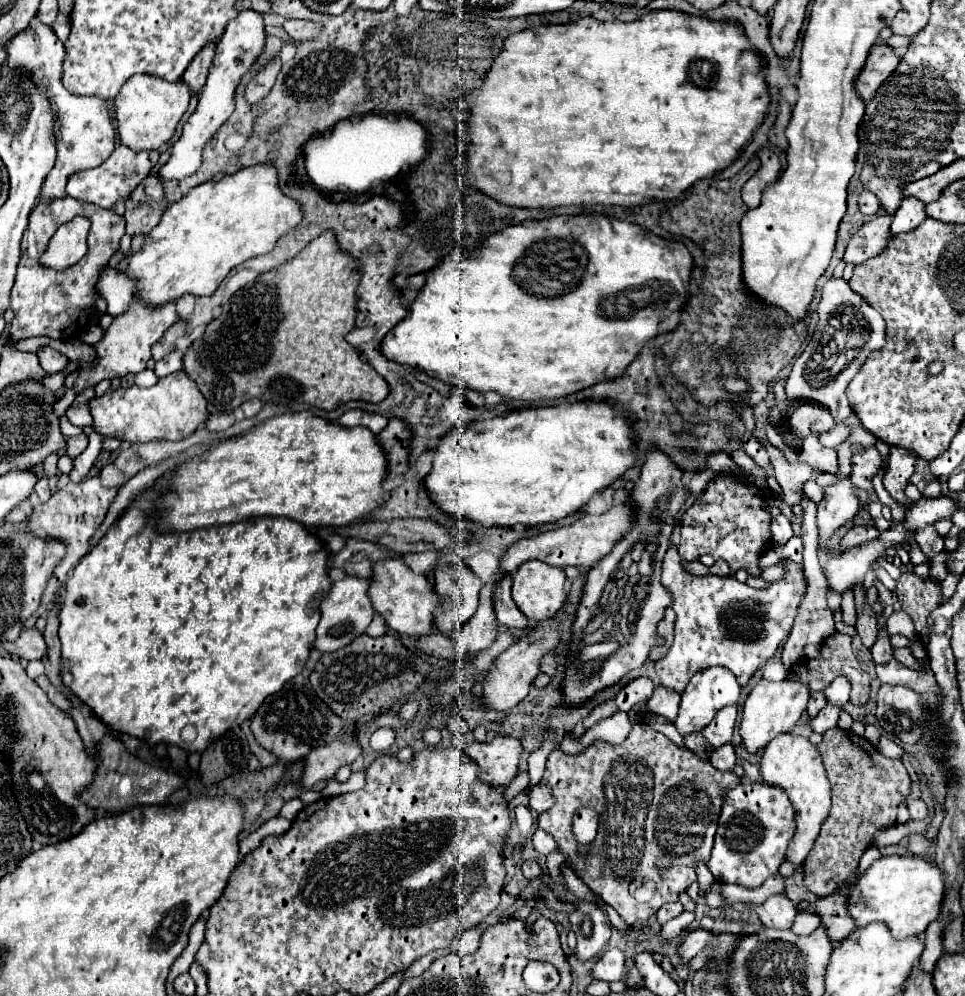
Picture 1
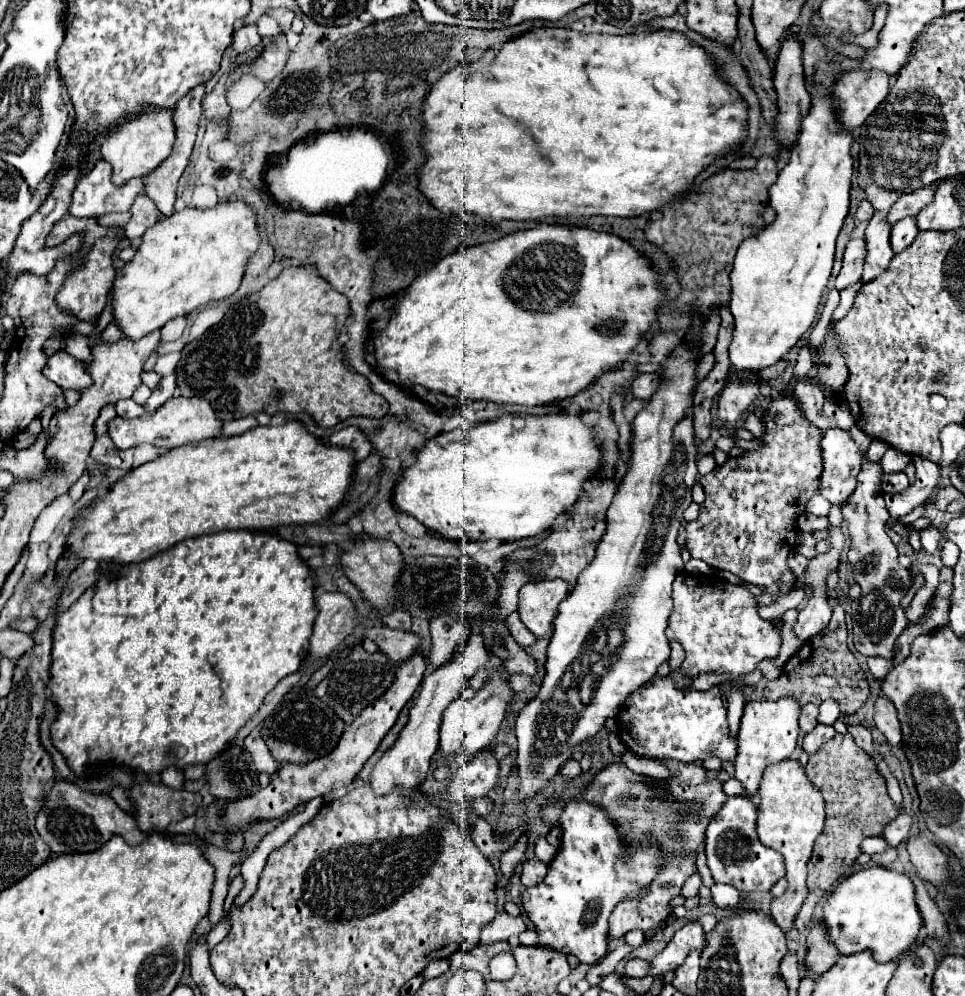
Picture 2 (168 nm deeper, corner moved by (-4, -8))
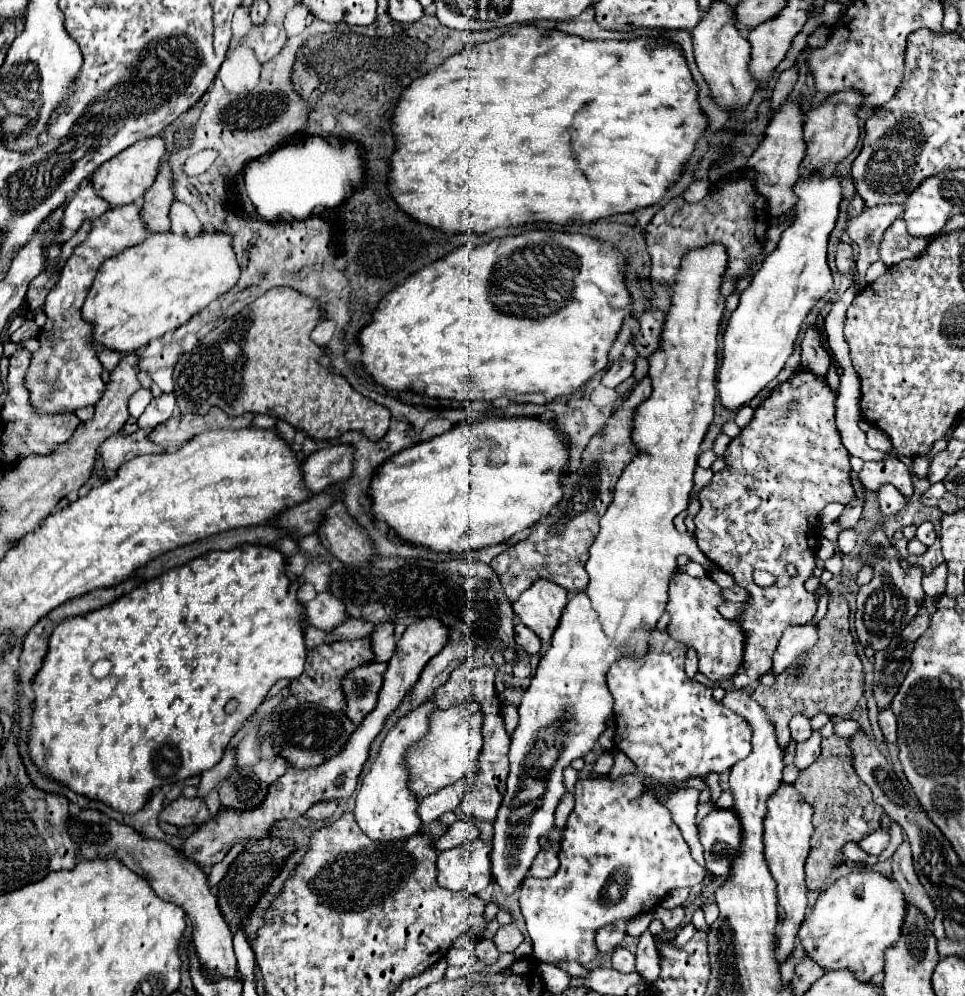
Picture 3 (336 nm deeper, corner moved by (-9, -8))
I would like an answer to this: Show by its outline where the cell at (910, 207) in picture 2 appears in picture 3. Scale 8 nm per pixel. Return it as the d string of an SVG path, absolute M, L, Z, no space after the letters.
M885 204L875 208L865 208L859 216L847 220L847 232L857 244L857 272L861 274L859 282L867 284L865 270L879 260L879 244L885 230L905 212L903 204Z

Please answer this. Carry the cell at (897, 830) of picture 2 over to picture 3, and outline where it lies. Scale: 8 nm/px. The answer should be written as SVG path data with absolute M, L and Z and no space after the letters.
M879 828L877 832L873 832L873 834L869 834L865 840L861 840L859 846L861 846L865 852L869 852L869 854L881 854L881 852L887 848L889 840L891 840L889 830L887 830L887 828Z

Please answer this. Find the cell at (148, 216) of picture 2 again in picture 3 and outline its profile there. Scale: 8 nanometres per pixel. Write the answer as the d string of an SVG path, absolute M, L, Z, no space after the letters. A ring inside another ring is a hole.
M127 204L125 208L107 210L103 216L93 220L93 230L89 238L75 248L71 258L65 262L61 270L61 278L57 286L49 292L45 300L44 313L47 318L45 326L38 335L41 347L33 352L33 364L25 376L25 386L31 392L31 404L45 414L51 412L75 412L83 406L93 406L105 392L105 384L101 380L101 362L95 352L95 344L91 340L93 326L81 314L81 306L89 294L93 278L99 266L109 260L109 256L119 254L127 246L133 246L149 236L149 228L141 220L141 206ZM53 340L53 342L51 342ZM65 342L65 344L57 344ZM57 344L57 354L53 350Z

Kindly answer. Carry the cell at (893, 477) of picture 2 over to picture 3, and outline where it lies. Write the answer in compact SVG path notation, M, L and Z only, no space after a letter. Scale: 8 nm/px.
M887 458L883 462L865 462L863 470L859 472L859 478L865 488L881 488L883 484L893 484L907 498L913 494L911 472L899 458Z

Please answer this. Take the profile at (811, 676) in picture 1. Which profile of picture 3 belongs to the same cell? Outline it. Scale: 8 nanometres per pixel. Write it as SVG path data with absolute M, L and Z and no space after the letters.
M829 596L827 616L819 622L819 640L809 650L799 664L791 664L777 676L773 686L759 684L751 694L767 712L769 720L777 724L777 740L781 748L785 748L791 740L789 736L789 720L795 714L815 716L817 712L827 712L831 716L847 716L851 714L865 692L865 670L861 658L857 656L851 628L849 628L849 606L845 596Z

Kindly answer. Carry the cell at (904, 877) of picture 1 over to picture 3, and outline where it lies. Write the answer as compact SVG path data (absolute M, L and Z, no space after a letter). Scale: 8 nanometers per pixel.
M857 870L835 880L819 894L813 912L799 928L799 942L809 958L825 970L849 968L859 980L871 980L883 972L885 950L897 944L907 916L907 902L901 886L875 870Z

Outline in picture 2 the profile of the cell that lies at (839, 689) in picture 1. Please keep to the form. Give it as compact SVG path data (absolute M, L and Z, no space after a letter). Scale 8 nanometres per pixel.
M834 700L822 702L822 704L818 706L818 710L820 710L820 714L818 714L818 722L820 722L820 724L832 726L832 724L838 720L838 716L840 716L840 708L838 708L838 704L836 704Z

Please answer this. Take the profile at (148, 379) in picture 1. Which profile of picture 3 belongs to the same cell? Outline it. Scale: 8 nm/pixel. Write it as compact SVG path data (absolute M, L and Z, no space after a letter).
M139 388L139 390L131 396L131 400L129 400L129 414L131 414L131 416L135 416L135 418L139 418L139 416L143 414L143 410L149 406L149 402L151 402L151 400L153 400L151 390Z

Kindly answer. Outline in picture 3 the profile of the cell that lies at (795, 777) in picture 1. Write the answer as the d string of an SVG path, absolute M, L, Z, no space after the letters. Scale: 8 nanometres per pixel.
M781 784L777 792L767 800L767 816L765 816L765 832L763 832L763 844L765 844L765 860L769 864L771 876L777 882L777 894L779 894L779 926L777 926L777 958L783 962L791 950L795 948L797 940L797 928L805 920L807 912L807 886L805 886L805 860L809 856L811 848L811 836L813 836L813 806L805 804L801 800L801 794L795 790L793 784Z

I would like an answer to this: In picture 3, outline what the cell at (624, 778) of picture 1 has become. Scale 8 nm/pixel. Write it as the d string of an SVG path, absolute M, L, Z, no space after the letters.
M617 920L617 922L601 928L597 932L597 938L595 938L599 952L611 952L611 950L619 948L621 942L625 940L625 936L627 936L627 924L629 922L631 920Z

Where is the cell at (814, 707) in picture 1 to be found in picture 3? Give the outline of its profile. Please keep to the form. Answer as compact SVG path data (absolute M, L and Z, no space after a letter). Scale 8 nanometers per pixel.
M793 716L791 722L789 722L789 728L791 728L791 738L797 740L797 742L803 742L811 736L811 720L807 716Z

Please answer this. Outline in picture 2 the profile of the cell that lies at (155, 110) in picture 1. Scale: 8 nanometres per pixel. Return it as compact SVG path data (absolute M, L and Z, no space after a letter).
M172 110L168 112L142 112L140 116L132 116L122 122L114 132L110 132L102 142L102 158L112 166L112 184L124 186L132 178L142 178L158 168L168 154L172 152L174 144L174 122Z

